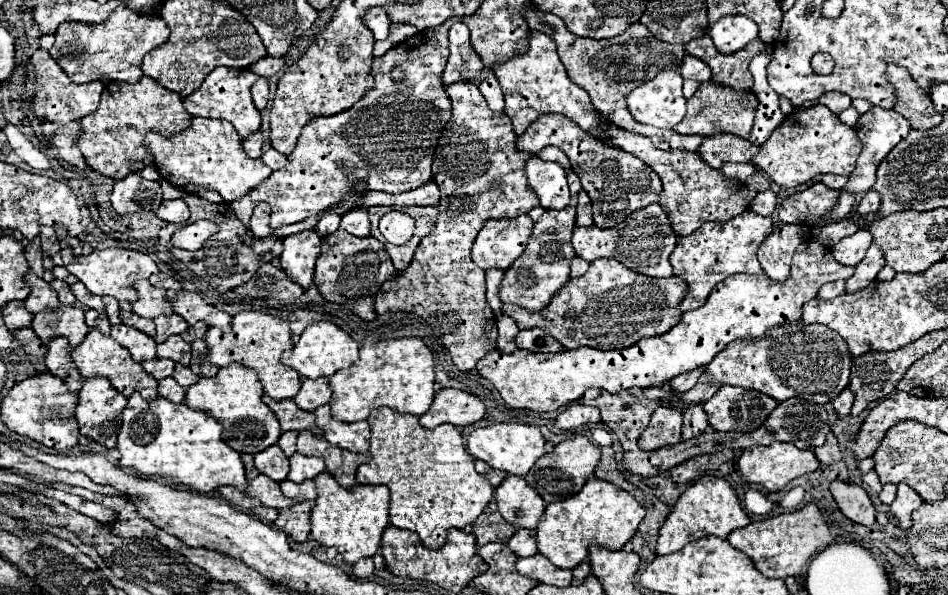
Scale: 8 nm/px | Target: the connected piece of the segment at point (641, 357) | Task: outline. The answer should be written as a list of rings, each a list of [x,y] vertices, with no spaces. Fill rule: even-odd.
[[[804,240],[792,258],[792,268],[790,268],[790,276],[784,282],[774,282],[770,278],[762,278],[762,276],[750,276],[750,274],[734,274],[728,276],[724,282],[716,284],[712,294],[708,296],[706,304],[698,310],[688,310],[684,312],[680,324],[676,324],[670,332],[666,332],[664,336],[654,336],[654,338],[642,338],[638,344],[624,348],[624,350],[596,350],[596,348],[578,348],[578,350],[562,350],[558,354],[534,354],[528,350],[516,350],[514,354],[502,354],[498,350],[488,352],[488,356],[484,356],[478,364],[476,370],[480,372],[480,376],[484,376],[486,380],[490,380],[500,394],[506,392],[508,398],[512,398],[508,402],[508,398],[504,400],[506,404],[512,404],[512,408],[526,408],[526,410],[534,410],[534,412],[556,412],[558,408],[578,400],[588,388],[602,388],[608,390],[610,394],[618,394],[620,390],[638,386],[638,388],[650,388],[650,386],[662,386],[664,382],[676,378],[678,374],[690,372],[698,366],[706,366],[710,364],[710,360],[722,352],[730,342],[744,338],[744,340],[758,340],[762,336],[766,336],[766,332],[772,326],[778,324],[790,324],[796,322],[802,314],[802,306],[804,302],[816,298],[818,290],[834,280],[848,280],[854,274],[852,266],[842,266],[834,260],[832,252],[828,248],[824,248],[820,242],[814,240]],[[512,374],[518,374],[518,380],[512,380],[512,386],[506,384],[504,380],[510,378]]]

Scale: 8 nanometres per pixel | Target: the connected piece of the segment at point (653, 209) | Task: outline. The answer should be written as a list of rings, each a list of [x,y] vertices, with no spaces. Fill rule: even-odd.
[[[650,204],[648,208],[634,212],[634,216],[630,216],[630,224],[626,222],[624,228],[602,230],[602,228],[594,228],[594,226],[576,226],[571,241],[576,256],[584,258],[586,262],[594,262],[596,258],[616,258],[618,262],[622,262],[626,268],[630,268],[634,272],[662,278],[662,276],[672,274],[668,258],[678,242],[678,236],[674,236],[668,216],[662,210],[662,206]]]

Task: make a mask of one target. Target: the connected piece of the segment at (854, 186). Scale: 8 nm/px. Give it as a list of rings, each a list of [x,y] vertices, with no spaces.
[[[870,108],[870,112],[862,114],[858,118],[858,124],[856,124],[856,134],[862,142],[862,154],[858,156],[858,162],[856,162],[856,170],[850,174],[850,180],[848,180],[848,186],[844,188],[846,192],[852,192],[852,194],[858,194],[858,192],[868,192],[874,182],[876,182],[876,168],[878,164],[884,160],[884,156],[900,142],[908,136],[910,132],[910,124],[904,116],[900,116],[898,112],[894,110],[884,110],[884,108]]]

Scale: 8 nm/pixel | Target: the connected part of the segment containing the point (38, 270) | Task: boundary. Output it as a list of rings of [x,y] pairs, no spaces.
[[[34,238],[26,248],[24,248],[24,254],[26,254],[26,260],[30,264],[30,270],[42,278],[44,274],[44,268],[42,268],[42,250],[40,250],[40,238]]]

